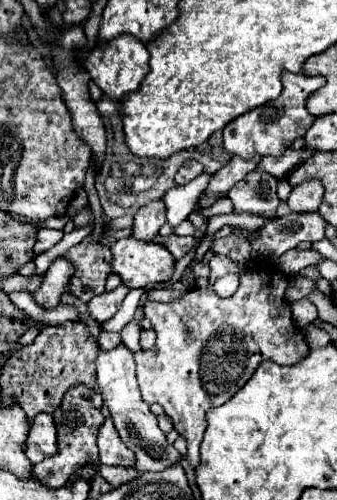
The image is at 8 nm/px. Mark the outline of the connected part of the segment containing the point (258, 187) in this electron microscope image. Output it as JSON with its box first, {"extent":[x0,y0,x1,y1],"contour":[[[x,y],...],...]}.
{"extent":[227,172,277,216],"contour":[[[249,172],[239,180],[227,194],[233,200],[235,212],[251,212],[259,216],[275,216],[277,198],[277,178],[267,172]]]}

